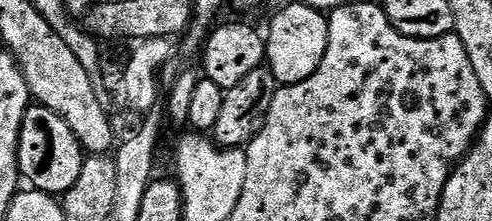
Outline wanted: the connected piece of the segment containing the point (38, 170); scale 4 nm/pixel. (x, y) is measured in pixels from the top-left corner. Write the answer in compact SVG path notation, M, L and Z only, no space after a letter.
M39 104L26 110L18 141L18 173L33 189L51 196L65 195L80 178L85 159L84 148L60 115Z

